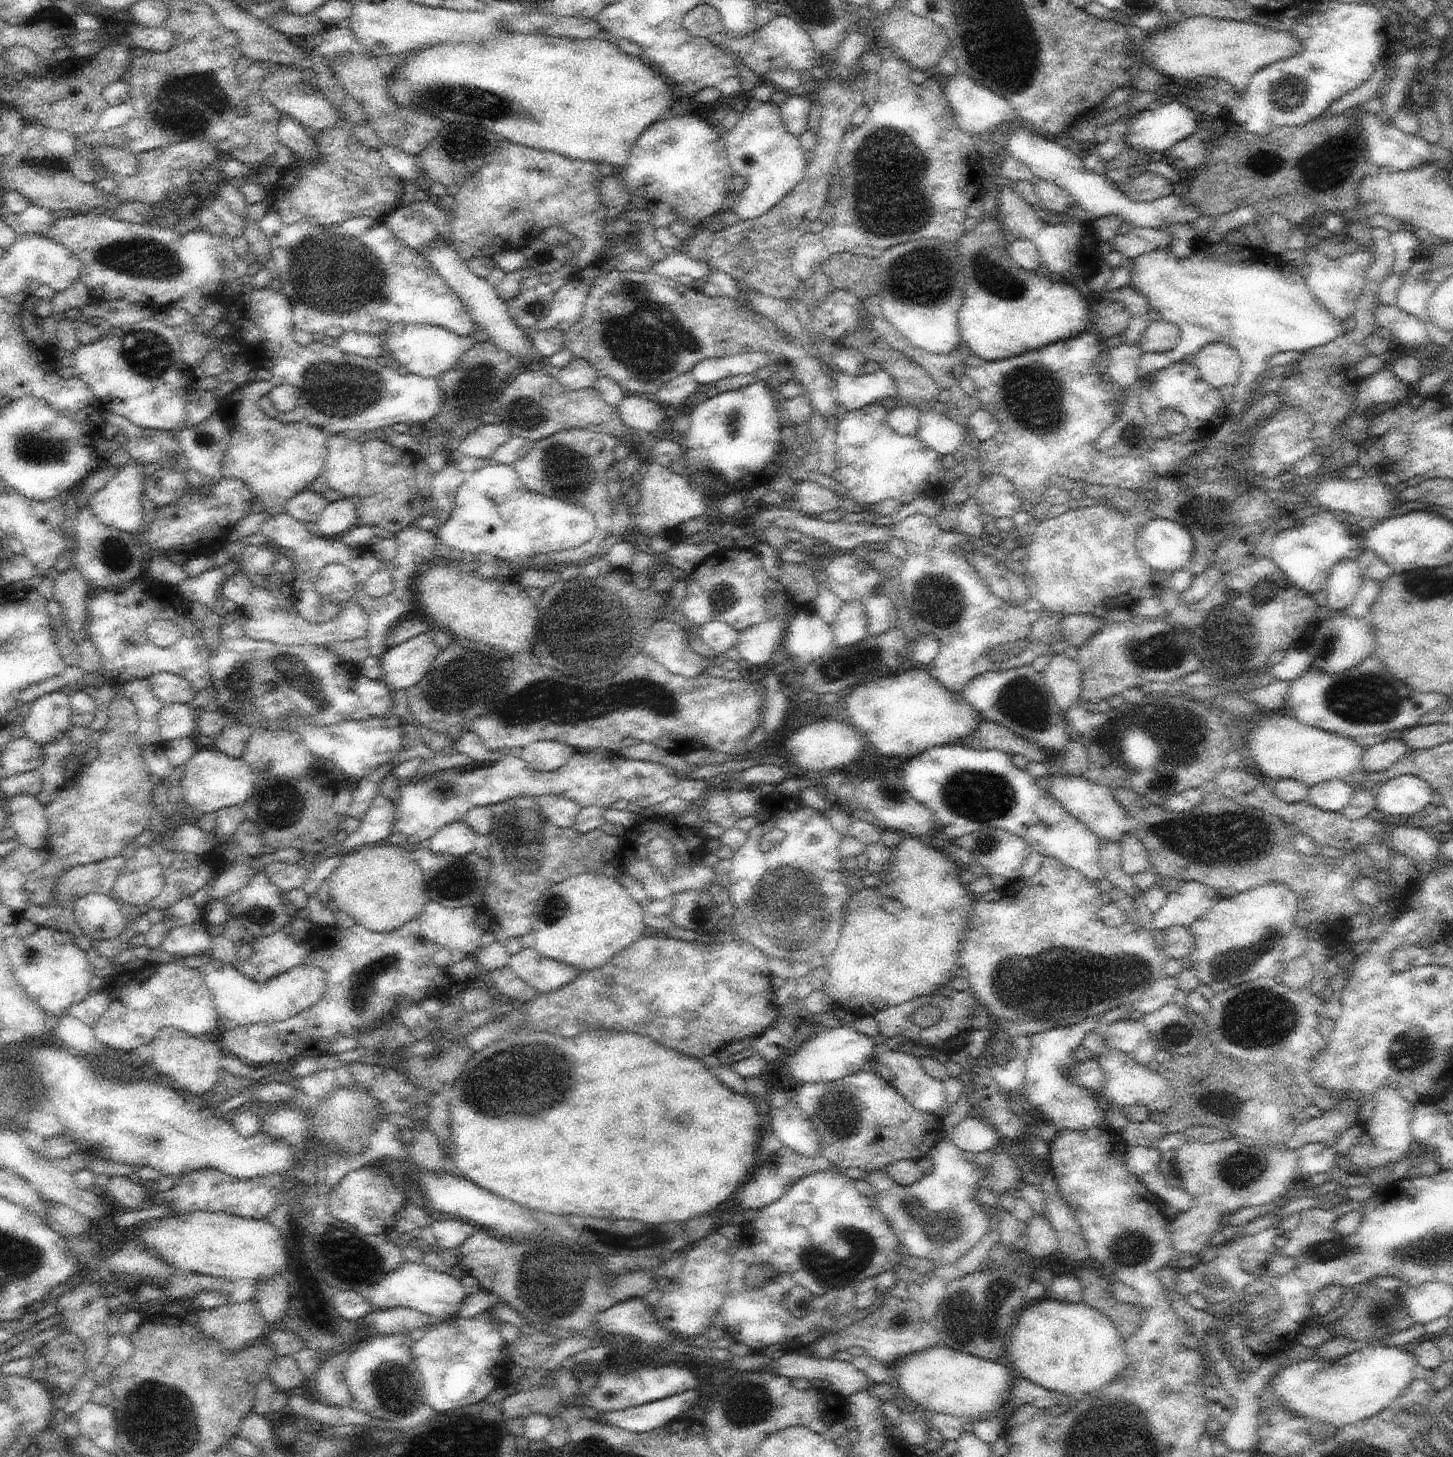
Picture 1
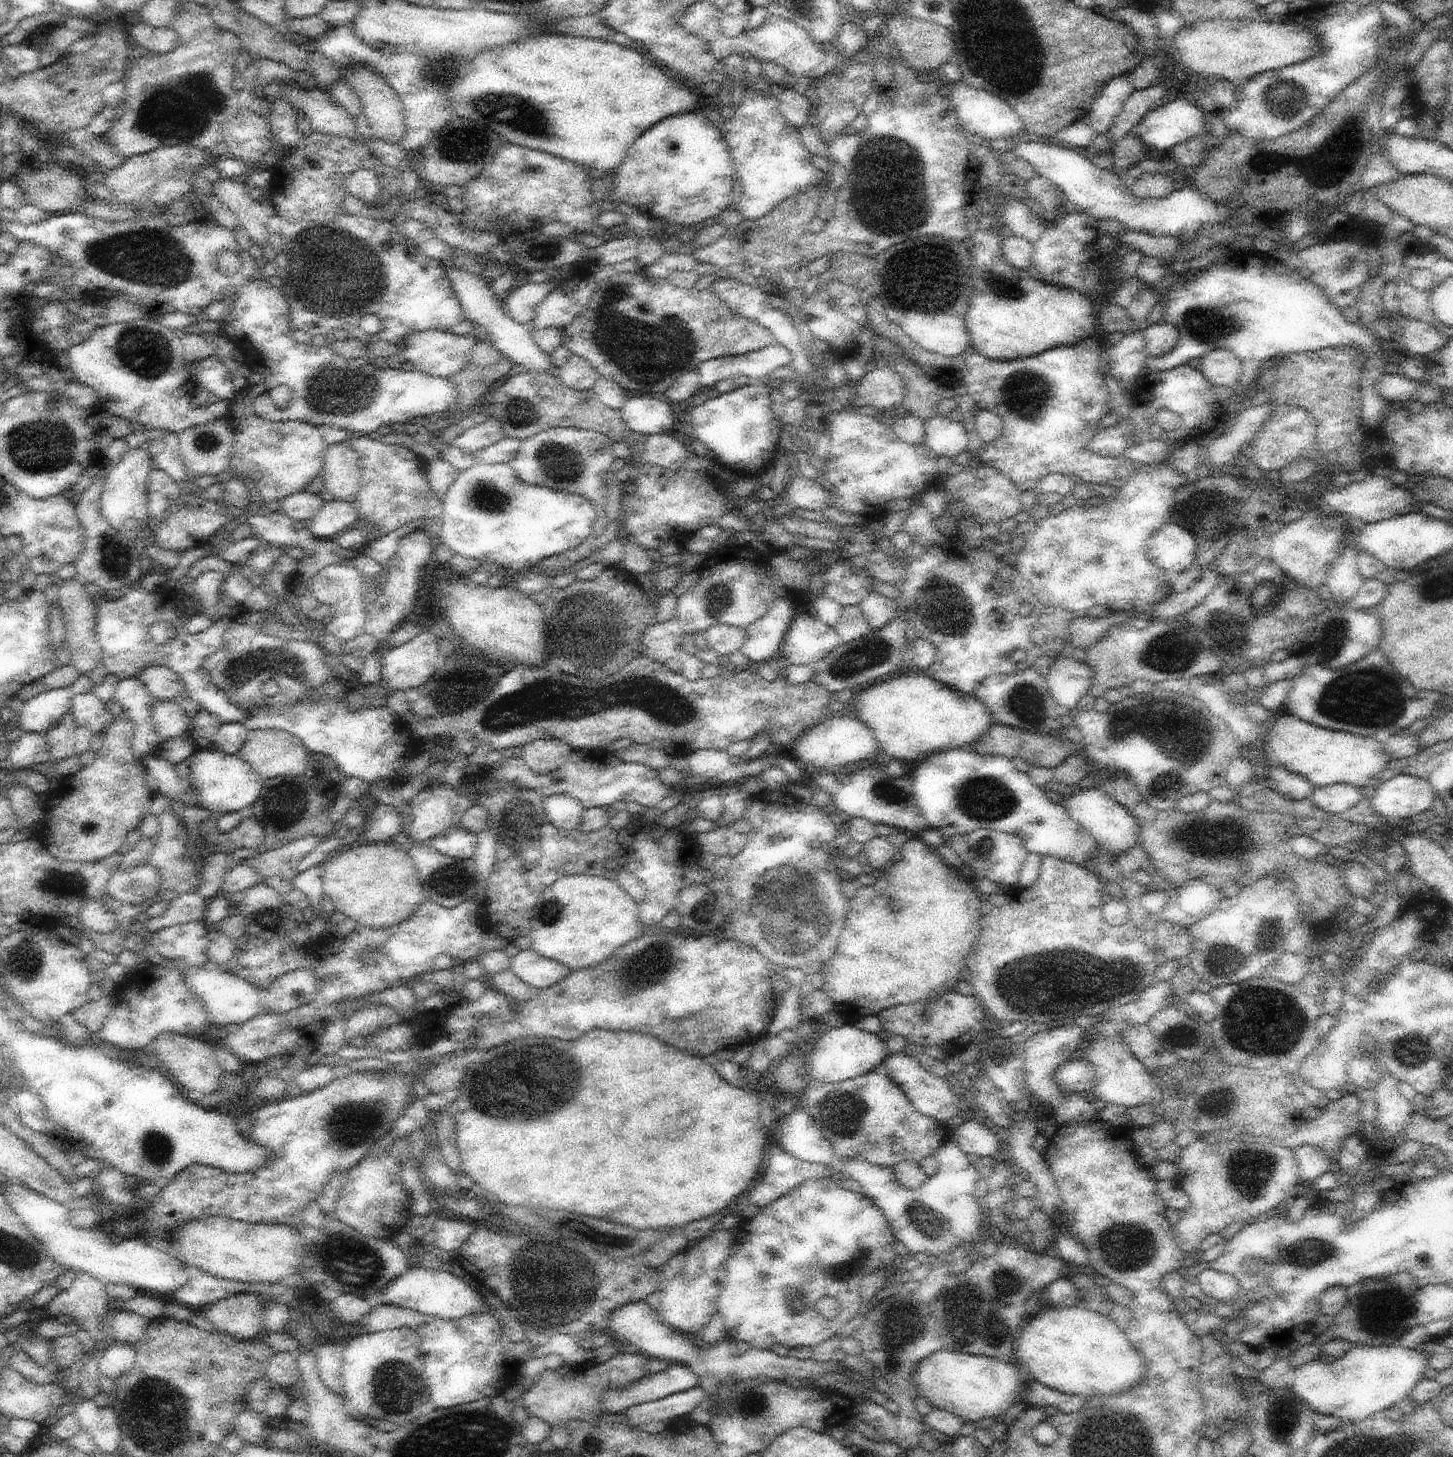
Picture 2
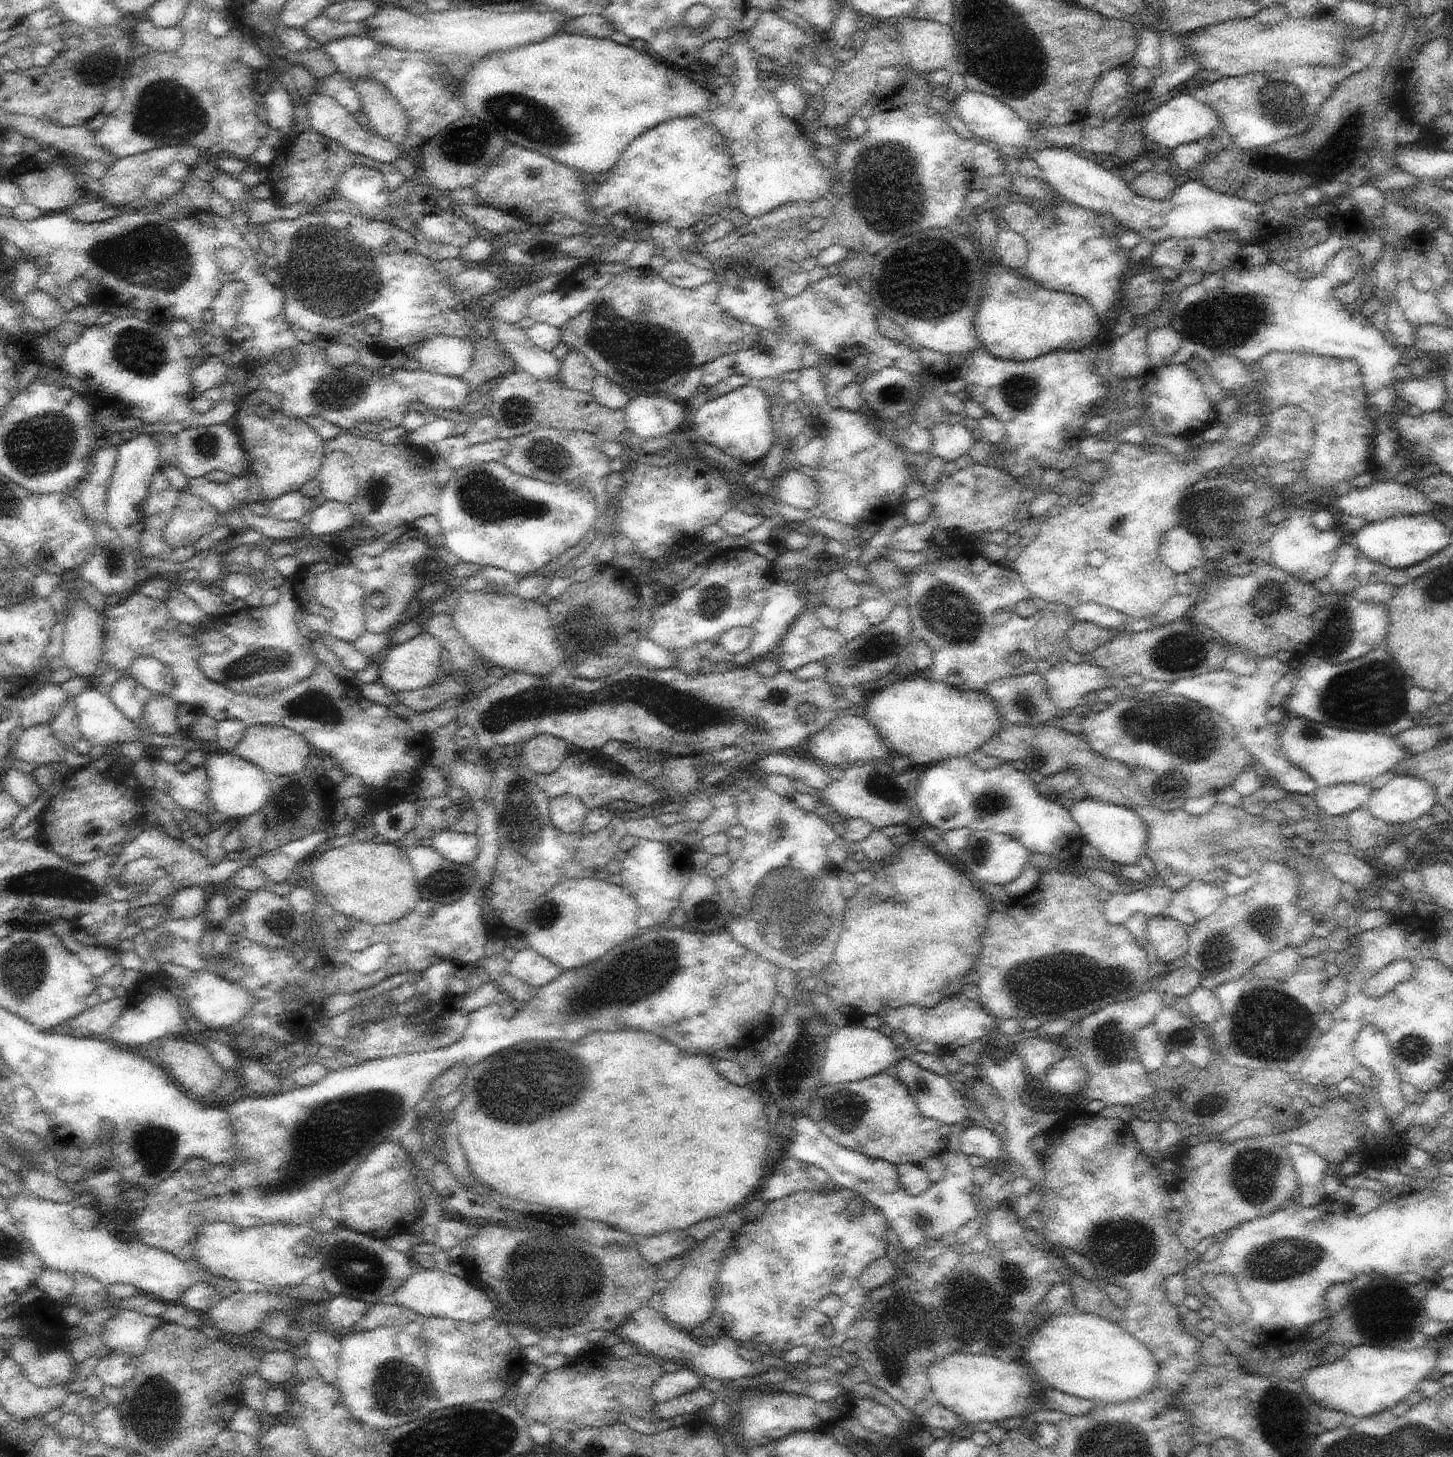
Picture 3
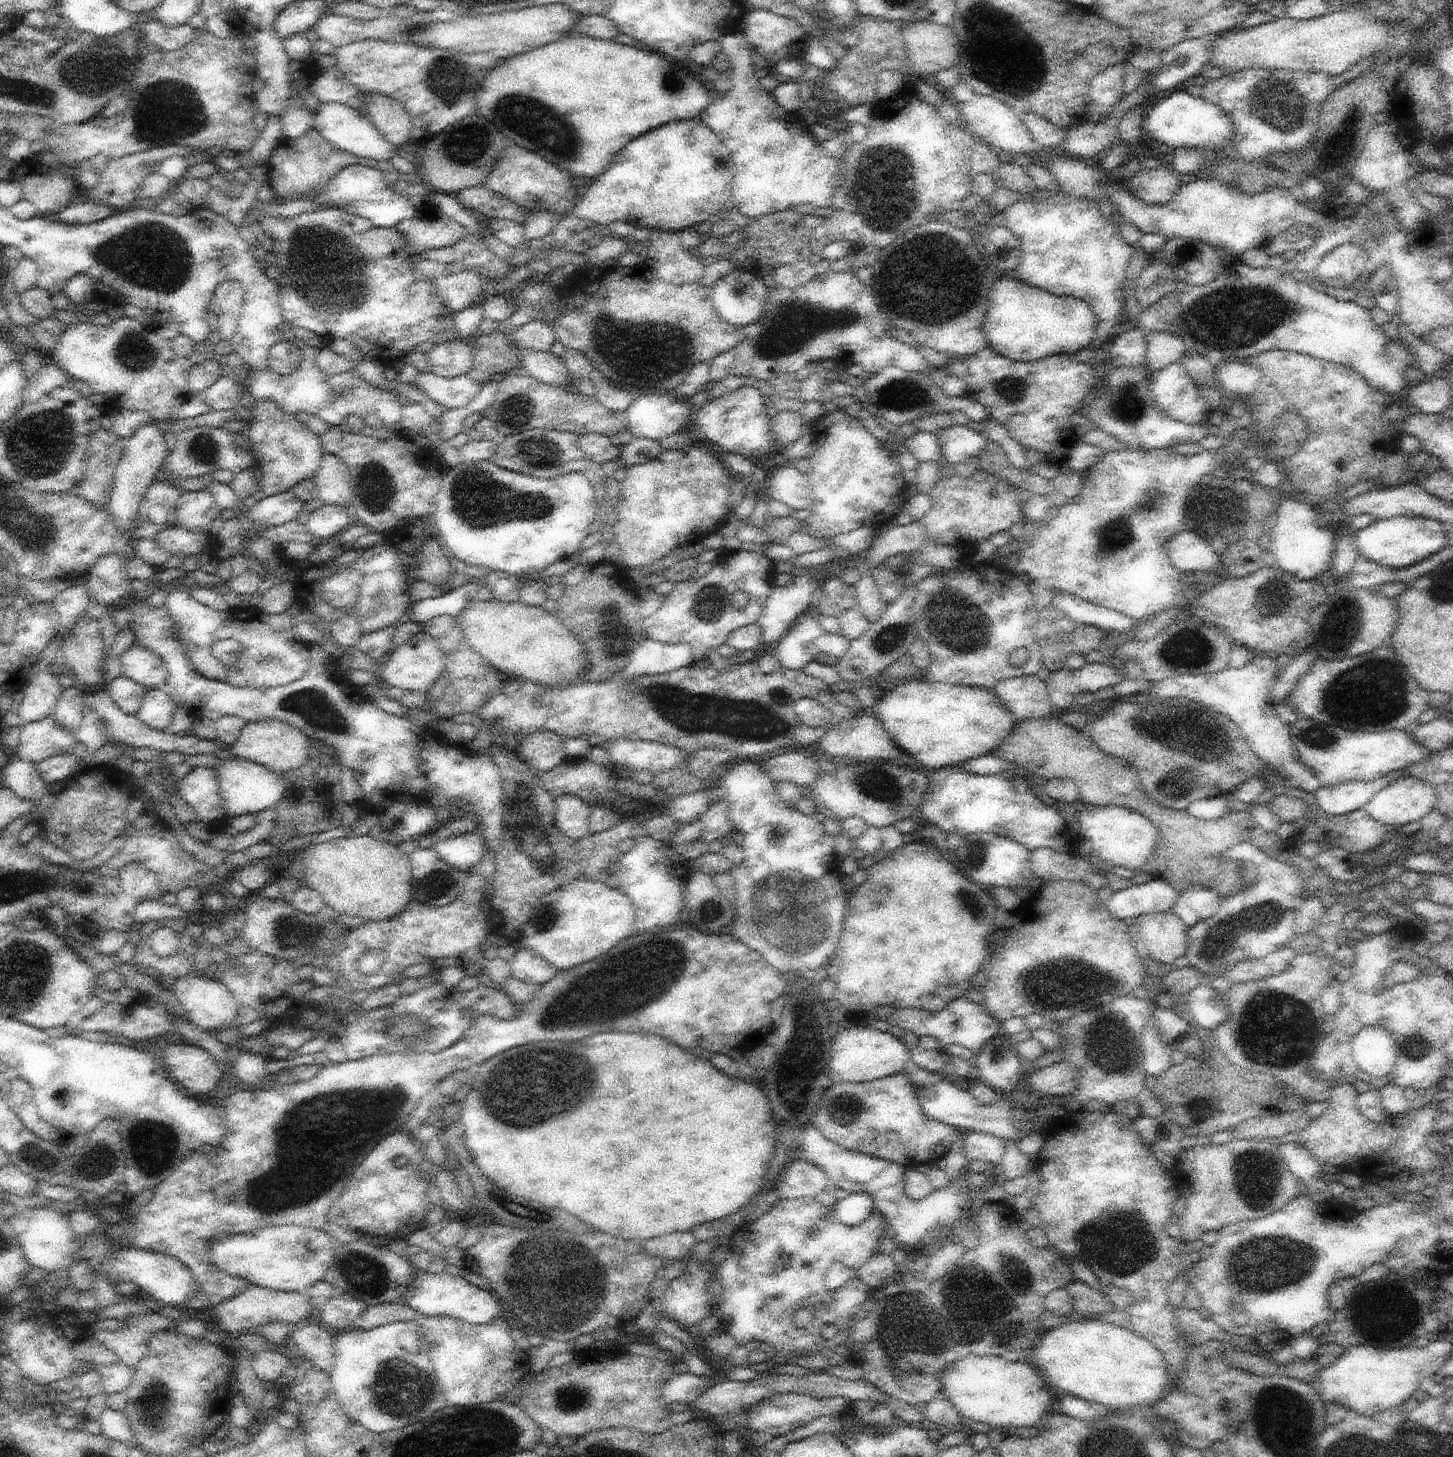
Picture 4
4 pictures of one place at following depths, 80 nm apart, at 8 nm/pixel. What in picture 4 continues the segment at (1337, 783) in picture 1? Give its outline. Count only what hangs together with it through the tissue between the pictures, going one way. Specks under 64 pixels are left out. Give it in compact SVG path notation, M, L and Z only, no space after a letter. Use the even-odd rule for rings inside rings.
M1394 772L1392 780L1382 777L1370 782L1344 781L1334 786L1324 785L1318 788L1314 796L1319 808L1326 814L1346 816L1367 805L1384 787L1399 779L1398 774L1400 772Z

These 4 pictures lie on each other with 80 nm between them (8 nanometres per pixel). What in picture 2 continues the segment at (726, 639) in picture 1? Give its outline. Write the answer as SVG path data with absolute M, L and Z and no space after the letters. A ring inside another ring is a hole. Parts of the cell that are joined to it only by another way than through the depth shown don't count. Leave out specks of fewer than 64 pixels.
M715 624L704 634L707 648L712 648L721 657L741 650L747 636L747 629L727 624Z

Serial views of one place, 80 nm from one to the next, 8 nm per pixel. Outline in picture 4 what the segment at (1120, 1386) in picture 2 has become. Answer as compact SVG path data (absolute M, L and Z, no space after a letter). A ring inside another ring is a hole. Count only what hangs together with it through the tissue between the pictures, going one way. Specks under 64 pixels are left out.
M1073 1316L1059 1326L1042 1332L1034 1349L1033 1366L1038 1368L1042 1378L1057 1388L1060 1393L1068 1393L1078 1398L1103 1404L1111 1409L1126 1410L1158 1404L1174 1389L1174 1381L1163 1352L1149 1340L1142 1338L1129 1328L1089 1317Z

